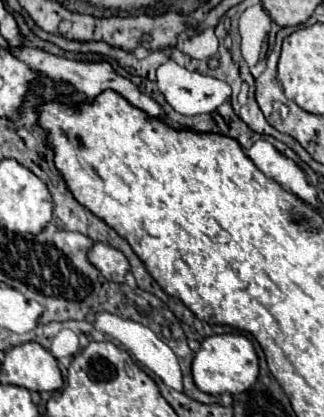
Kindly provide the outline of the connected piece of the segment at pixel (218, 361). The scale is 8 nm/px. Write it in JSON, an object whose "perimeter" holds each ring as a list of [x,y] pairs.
{"perimeter":[[[225,333],[225,335],[213,335],[207,337],[193,359],[193,381],[195,385],[209,393],[243,393],[247,391],[259,377],[259,357],[255,353],[253,343],[239,333]]]}

